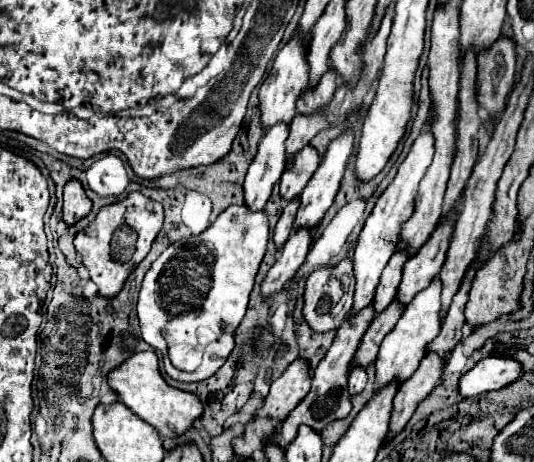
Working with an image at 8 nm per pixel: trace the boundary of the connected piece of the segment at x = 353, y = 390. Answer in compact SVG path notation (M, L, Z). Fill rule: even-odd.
M353 365L353 369L349 371L349 393L351 395L357 395L357 393L361 393L363 391L363 387L365 387L365 383L367 383L367 373L365 373L365 369L357 369L357 365Z

